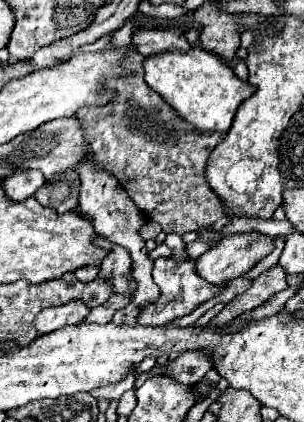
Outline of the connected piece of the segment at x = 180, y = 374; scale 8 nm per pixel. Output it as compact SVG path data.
M188 350L180 354L180 358L170 362L166 374L180 384L194 386L206 376L210 368L214 368L214 358L206 350Z

